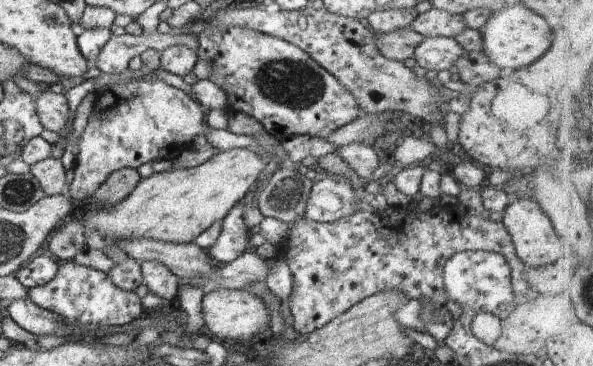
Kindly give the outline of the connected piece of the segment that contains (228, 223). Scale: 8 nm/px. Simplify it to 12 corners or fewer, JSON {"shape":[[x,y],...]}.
{"shape":[[238,201],[219,224],[208,255],[230,263],[245,252],[253,230]]}

